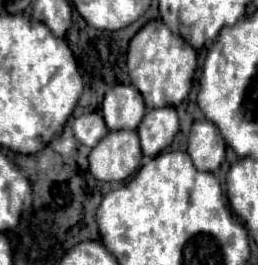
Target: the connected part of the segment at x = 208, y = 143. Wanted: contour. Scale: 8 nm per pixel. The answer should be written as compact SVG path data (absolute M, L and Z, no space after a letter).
M198 120L192 124L190 136L188 136L188 154L196 170L202 170L202 172L218 170L220 162L224 162L224 152L226 152L226 144L222 138L222 148L220 148L220 132L216 130L216 124L208 120Z

